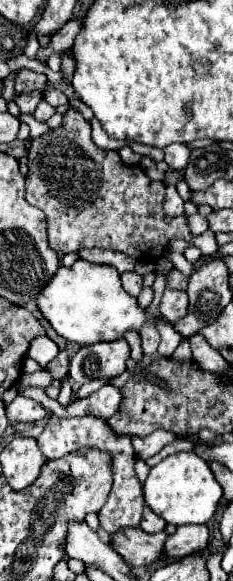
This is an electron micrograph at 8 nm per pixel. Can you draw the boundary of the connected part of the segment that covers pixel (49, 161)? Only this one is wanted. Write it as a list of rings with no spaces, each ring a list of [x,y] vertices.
[[[69,108],[63,114],[63,124],[47,134],[33,138],[29,146],[29,172],[25,176],[27,202],[41,208],[47,214],[49,226],[49,246],[55,252],[79,252],[83,248],[105,248],[133,256],[139,262],[157,262],[165,254],[165,244],[171,238],[183,238],[191,242],[191,232],[187,218],[179,216],[169,220],[161,212],[161,202],[165,196],[165,184],[151,180],[141,166],[123,164],[117,150],[103,150],[93,144],[89,122],[81,116],[77,108]]]

